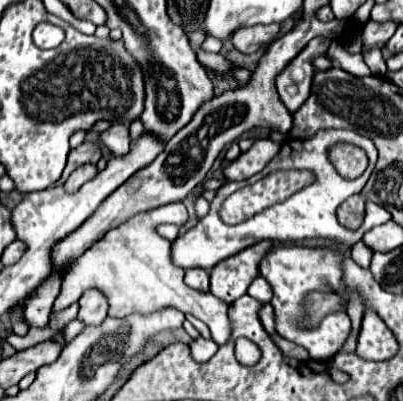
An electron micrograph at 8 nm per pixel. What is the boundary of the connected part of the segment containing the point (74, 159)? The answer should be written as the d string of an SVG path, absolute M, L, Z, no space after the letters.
M85 141L83 145L71 149L69 159L67 159L67 167L65 167L63 177L61 177L59 183L65 183L65 179L71 175L71 171L77 169L79 165L83 165L83 163L97 163L97 161L101 159L101 155L103 155L103 149L101 149L99 143L89 143L89 141Z

